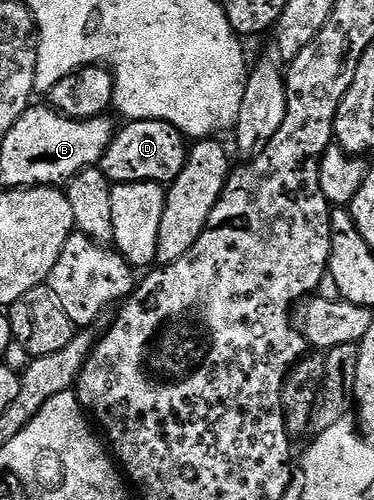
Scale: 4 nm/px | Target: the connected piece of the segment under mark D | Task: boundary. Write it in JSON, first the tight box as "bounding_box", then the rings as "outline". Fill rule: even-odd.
{"bounding_box":[101,120,188,184],"outline":[[[145,120],[128,121],[127,127],[116,133],[115,139],[105,152],[101,169],[113,184],[121,182],[158,182],[170,184],[175,181],[187,163],[188,139],[173,124]]]}

